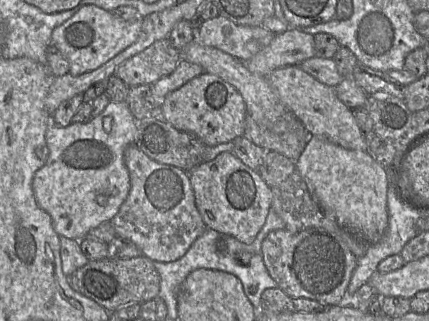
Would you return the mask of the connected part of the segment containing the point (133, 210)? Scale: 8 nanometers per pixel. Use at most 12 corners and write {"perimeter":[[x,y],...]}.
{"perimeter":[[135,145],[130,191],[110,221],[153,262],[181,258],[207,229],[189,173]]}

